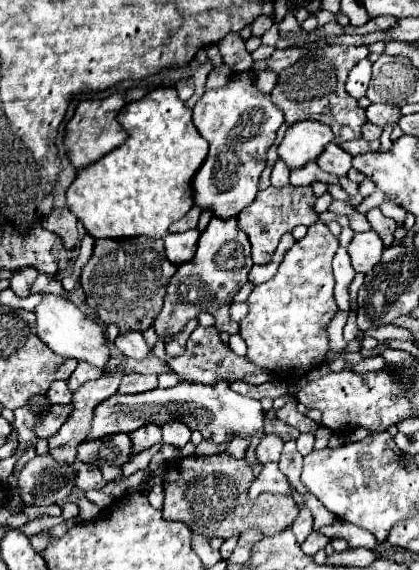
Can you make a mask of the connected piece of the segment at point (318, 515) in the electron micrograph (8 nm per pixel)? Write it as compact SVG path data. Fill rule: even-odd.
M306 493L306 495L304 495L304 505L306 505L306 507L312 511L312 515L314 515L314 529L318 529L318 527L322 527L322 525L330 525L330 523L336 521L336 515L332 515L314 495Z

